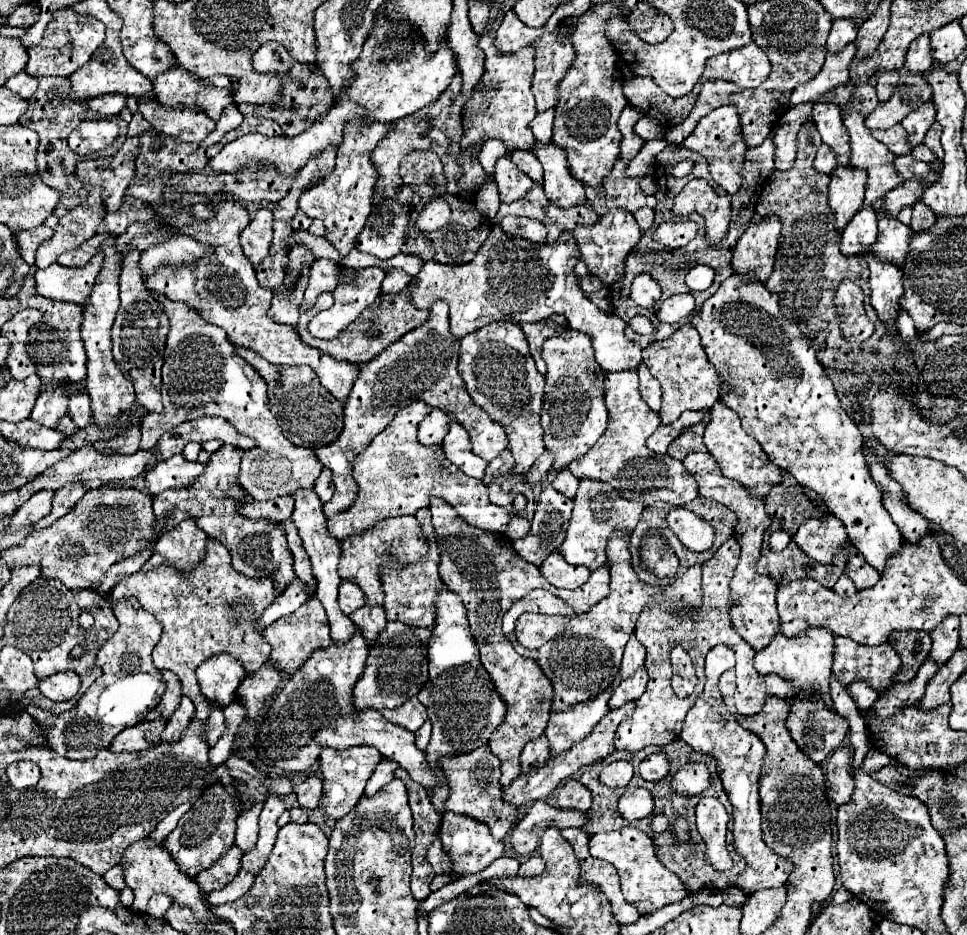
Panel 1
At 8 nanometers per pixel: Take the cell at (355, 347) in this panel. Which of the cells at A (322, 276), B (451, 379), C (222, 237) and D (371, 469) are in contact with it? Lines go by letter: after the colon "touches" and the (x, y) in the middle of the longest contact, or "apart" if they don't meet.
A: touches (316, 301)
B: touches (398, 339)
C: touches (321, 351)
D: apart

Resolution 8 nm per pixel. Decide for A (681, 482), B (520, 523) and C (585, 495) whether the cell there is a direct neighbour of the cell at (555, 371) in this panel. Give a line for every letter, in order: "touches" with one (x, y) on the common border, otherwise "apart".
A: touches (606, 425)
B: apart
C: apart

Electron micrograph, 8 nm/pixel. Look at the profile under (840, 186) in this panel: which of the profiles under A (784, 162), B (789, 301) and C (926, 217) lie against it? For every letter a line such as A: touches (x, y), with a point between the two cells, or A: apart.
A: apart
B: touches (833, 212)
C: apart

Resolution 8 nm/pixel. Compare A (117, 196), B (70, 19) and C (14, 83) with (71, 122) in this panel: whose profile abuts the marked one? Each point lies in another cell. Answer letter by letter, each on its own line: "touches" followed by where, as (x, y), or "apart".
A: touches (78, 175)
B: touches (53, 76)
C: touches (35, 89)

